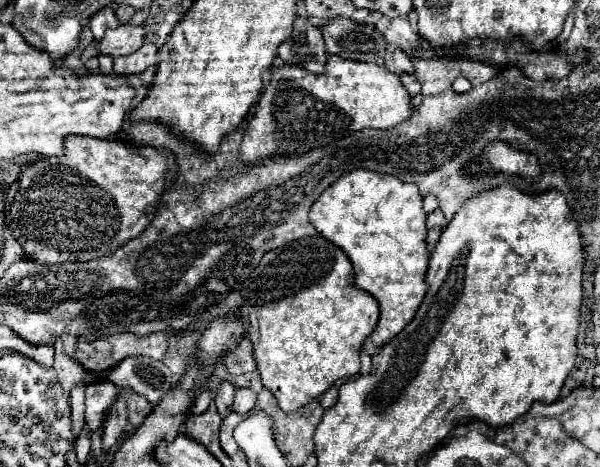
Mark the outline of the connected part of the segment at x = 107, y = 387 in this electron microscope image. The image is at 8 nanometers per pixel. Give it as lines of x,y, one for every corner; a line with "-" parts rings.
108,380
92,382
86,386
86,426
90,432
96,432
102,428
102,418
106,414
106,406
110,406
110,398
116,394
116,386

